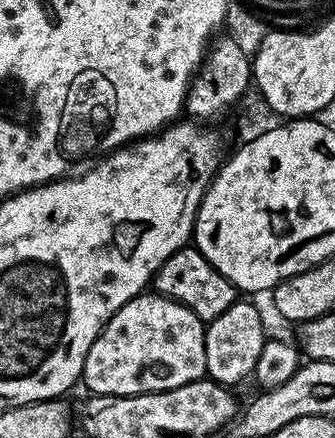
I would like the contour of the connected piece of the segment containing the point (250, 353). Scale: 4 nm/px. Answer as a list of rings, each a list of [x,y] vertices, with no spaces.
[[[236,301],[230,308],[226,308],[226,312],[222,312],[222,316],[207,323],[204,331],[206,374],[213,382],[222,386],[232,388],[235,387],[235,382],[240,382],[243,378],[251,379],[258,364],[258,356],[262,356],[266,341],[264,318],[252,302],[255,301]]]

